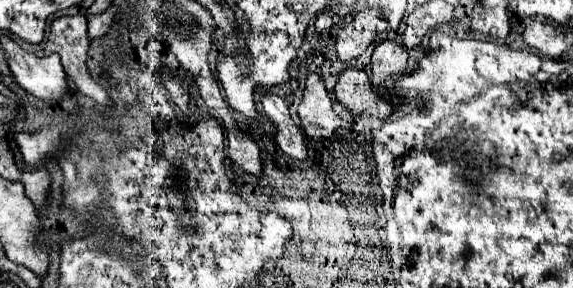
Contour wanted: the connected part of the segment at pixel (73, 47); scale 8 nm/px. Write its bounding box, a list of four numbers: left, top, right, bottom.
[43,16,109,104]

